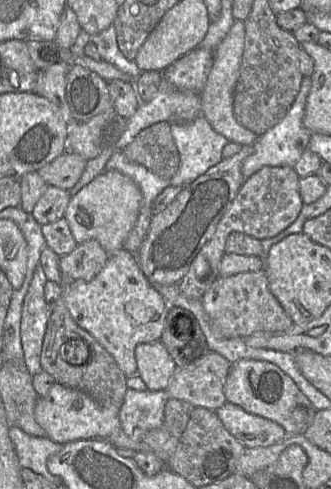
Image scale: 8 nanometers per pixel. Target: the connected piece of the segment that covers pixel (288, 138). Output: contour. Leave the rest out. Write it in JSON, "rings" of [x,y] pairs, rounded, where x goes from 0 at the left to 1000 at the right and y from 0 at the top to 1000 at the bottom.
{"rings":[[[918,155],[906,184],[861,239],[831,258],[782,278],[764,294],[764,311],[737,327],[731,337],[737,366],[752,364],[798,339],[891,339],[912,313],[927,303],[934,284],[943,276],[943,272],[915,256],[924,204],[940,174],[940,160]]]}

